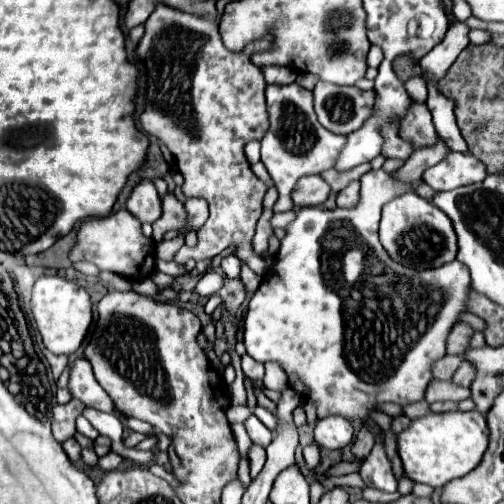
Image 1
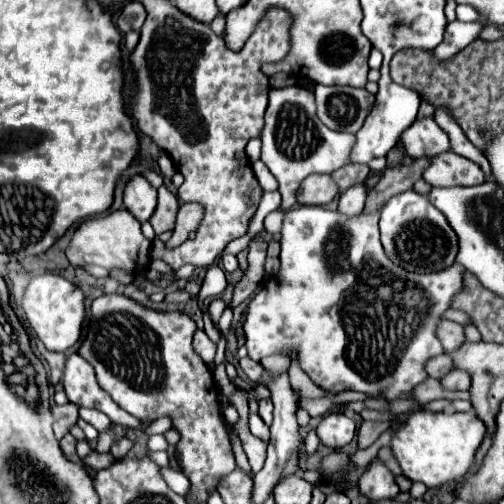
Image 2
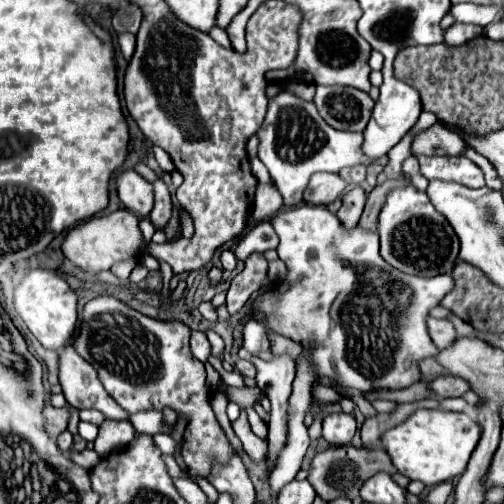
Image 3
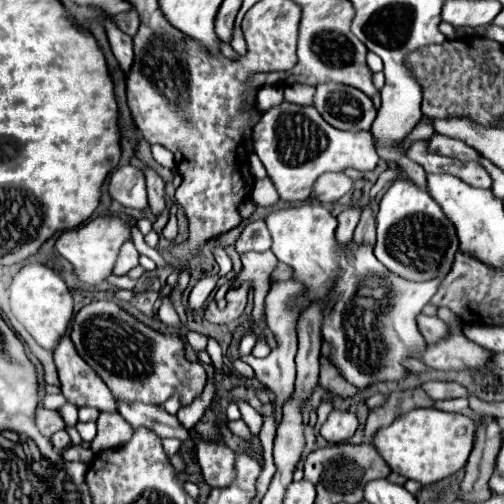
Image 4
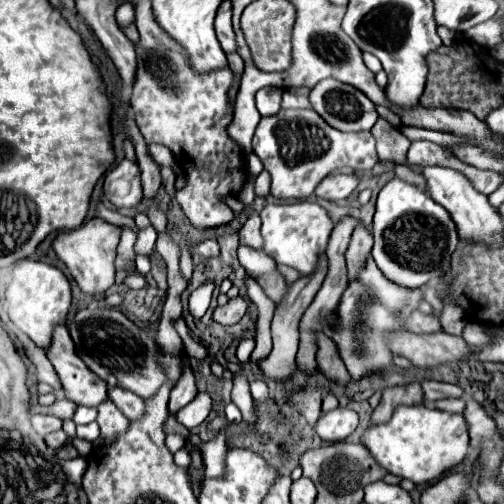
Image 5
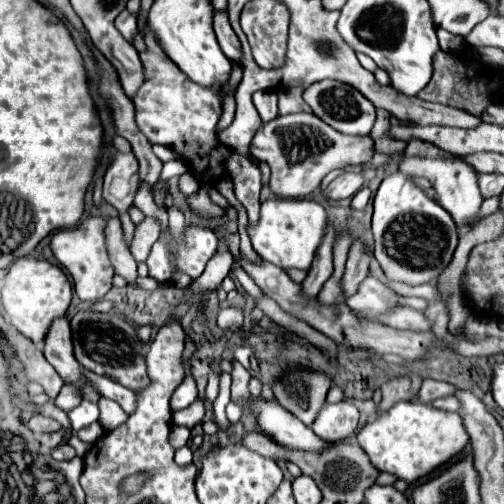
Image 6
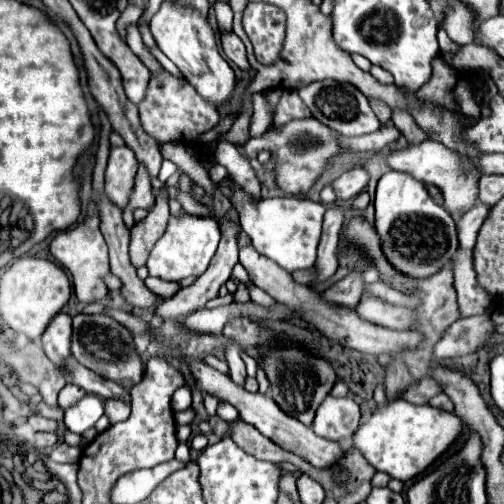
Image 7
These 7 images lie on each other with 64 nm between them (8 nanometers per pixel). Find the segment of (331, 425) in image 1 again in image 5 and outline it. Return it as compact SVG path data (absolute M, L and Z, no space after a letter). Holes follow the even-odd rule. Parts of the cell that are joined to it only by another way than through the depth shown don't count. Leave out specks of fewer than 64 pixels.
M336 408L320 416L316 432L326 442L342 442L356 430L356 426L358 426L358 414L352 408Z

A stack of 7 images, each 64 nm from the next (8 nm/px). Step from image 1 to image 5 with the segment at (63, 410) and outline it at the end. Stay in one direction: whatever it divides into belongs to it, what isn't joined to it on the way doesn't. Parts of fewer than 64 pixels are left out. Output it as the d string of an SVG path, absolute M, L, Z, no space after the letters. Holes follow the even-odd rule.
M34 414L32 416L32 426L38 434L50 434L54 430L60 430L62 428L62 420L56 418L56 416L46 416L46 414Z

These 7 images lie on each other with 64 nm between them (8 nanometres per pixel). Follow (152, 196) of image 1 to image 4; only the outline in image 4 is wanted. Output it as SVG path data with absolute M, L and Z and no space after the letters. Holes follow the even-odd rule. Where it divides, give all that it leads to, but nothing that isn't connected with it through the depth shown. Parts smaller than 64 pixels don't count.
M130 164L120 166L110 174L110 196L126 208L146 210L148 196L146 196L144 174Z

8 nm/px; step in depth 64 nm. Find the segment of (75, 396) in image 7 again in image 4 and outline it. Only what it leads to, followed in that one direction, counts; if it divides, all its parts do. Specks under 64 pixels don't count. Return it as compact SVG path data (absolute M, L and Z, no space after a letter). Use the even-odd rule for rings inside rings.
M64 404L64 406L60 408L60 414L62 414L66 426L74 426L74 424L78 422L78 408L72 406L72 404Z

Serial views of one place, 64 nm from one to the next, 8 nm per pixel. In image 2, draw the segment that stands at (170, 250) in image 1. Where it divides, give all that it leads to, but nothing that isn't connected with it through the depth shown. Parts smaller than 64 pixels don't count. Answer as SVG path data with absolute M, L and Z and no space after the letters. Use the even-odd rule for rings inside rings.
M188 202L180 206L178 218L176 218L176 228L172 238L166 242L166 248L176 248L180 246L190 232L196 232L196 226L200 226L200 220L204 216L204 206L196 204L196 202Z

